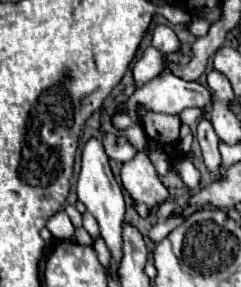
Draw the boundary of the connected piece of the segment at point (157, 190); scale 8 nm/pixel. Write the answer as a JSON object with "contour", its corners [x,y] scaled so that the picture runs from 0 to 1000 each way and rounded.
{"contour":[[[577,530],[552,557],[510,571],[502,634],[560,697],[585,753],[610,753],[635,718],[701,690],[693,655],[651,620],[651,599],[602,530]]]}

